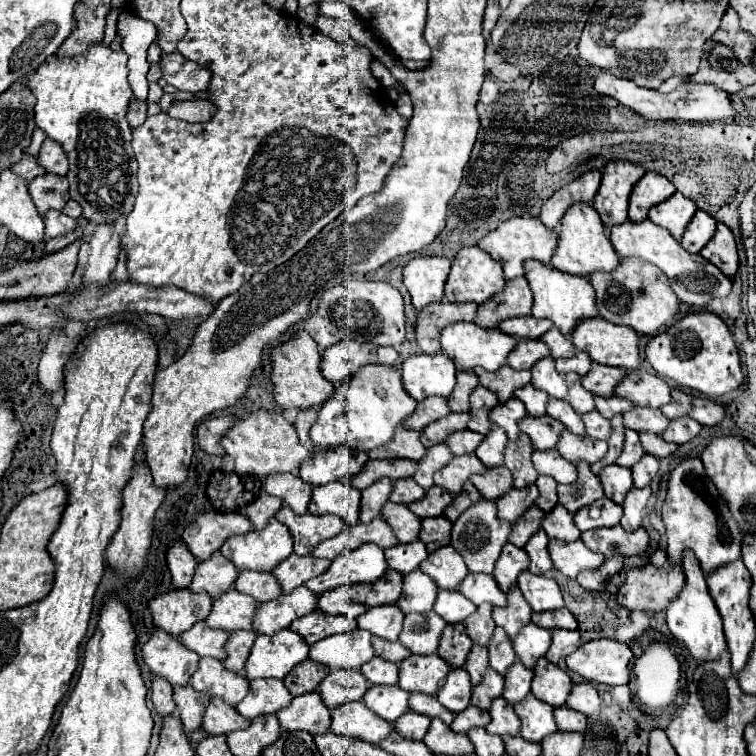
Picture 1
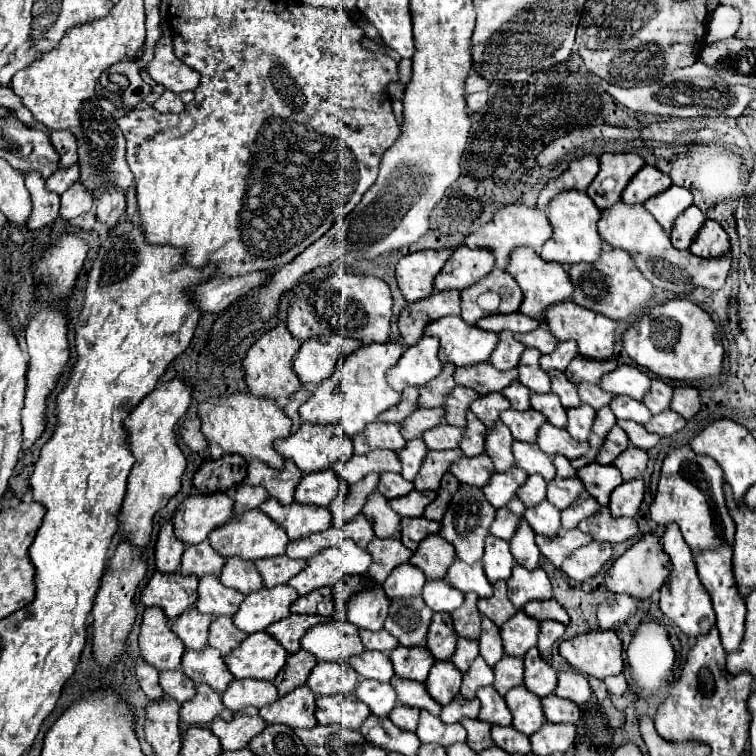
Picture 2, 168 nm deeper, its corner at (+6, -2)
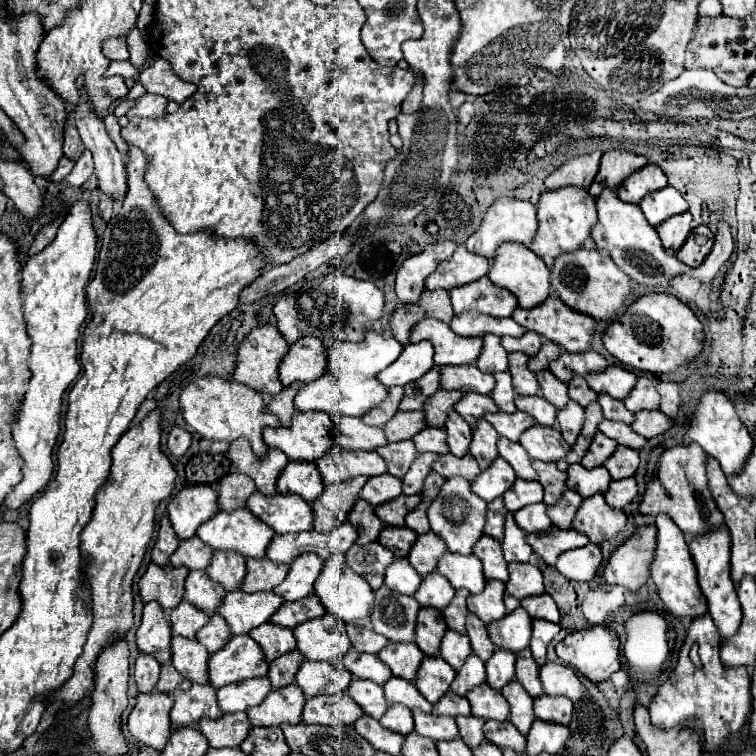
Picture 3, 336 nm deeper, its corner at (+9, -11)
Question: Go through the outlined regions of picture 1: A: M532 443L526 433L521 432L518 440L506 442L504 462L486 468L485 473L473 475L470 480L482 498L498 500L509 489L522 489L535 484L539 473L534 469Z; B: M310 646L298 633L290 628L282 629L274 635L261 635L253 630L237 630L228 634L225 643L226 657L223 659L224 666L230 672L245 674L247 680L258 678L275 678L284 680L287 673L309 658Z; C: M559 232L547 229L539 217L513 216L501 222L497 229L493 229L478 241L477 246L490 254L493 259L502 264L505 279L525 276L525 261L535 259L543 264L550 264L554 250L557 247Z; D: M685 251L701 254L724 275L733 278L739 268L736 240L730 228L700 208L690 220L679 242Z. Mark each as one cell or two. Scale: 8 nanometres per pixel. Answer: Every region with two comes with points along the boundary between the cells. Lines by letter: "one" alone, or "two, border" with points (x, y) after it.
A: two, border (502, 464), (512, 473), (513, 487)
B: two, border (257, 634), (245, 659), (245, 673)
C: one
D: two, border (717, 222), (713, 234), (701, 248), (701, 253)

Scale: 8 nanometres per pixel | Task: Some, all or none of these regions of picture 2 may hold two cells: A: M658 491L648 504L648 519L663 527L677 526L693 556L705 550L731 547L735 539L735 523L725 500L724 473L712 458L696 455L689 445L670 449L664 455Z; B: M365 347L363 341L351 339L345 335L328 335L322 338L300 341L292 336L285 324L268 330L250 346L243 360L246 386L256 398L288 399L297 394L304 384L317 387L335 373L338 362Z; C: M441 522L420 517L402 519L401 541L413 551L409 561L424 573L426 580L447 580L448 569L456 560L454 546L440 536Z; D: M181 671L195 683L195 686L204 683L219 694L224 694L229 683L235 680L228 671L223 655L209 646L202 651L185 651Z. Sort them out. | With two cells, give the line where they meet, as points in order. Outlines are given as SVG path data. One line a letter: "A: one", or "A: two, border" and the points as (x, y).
A: one
B: two, border (303, 342), (293, 359), (293, 371), (304, 383)
C: two, border (438, 534), (431, 534), (426, 537), (415, 549), (415, 552)
D: one

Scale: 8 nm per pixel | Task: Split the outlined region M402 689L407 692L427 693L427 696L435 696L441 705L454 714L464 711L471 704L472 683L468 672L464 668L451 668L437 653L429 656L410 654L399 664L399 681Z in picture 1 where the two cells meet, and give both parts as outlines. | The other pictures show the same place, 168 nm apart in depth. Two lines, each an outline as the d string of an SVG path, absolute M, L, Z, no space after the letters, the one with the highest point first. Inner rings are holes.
M437 653L429 656L410 654L399 664L399 681L407 692L427 693L435 696L443 680L449 676L450 666Z
M450 668L435 695L436 699L454 714L464 711L471 704L472 683L464 668Z

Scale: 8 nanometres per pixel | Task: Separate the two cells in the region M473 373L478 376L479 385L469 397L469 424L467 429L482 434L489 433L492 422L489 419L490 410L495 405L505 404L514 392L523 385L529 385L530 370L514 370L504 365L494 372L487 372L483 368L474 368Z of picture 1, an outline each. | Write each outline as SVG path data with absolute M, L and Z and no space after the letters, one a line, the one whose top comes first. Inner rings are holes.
M504 365L494 372L474 368L473 373L478 376L478 382L482 387L494 393L499 404L505 404L517 389L523 385L529 385L531 380L530 370L514 370L508 365Z
M479 384L470 395L469 400L470 419L469 424L467 424L467 429L485 436L486 433L489 433L491 425L493 425L490 422L489 413L495 405L499 404L498 399L492 391L489 391Z

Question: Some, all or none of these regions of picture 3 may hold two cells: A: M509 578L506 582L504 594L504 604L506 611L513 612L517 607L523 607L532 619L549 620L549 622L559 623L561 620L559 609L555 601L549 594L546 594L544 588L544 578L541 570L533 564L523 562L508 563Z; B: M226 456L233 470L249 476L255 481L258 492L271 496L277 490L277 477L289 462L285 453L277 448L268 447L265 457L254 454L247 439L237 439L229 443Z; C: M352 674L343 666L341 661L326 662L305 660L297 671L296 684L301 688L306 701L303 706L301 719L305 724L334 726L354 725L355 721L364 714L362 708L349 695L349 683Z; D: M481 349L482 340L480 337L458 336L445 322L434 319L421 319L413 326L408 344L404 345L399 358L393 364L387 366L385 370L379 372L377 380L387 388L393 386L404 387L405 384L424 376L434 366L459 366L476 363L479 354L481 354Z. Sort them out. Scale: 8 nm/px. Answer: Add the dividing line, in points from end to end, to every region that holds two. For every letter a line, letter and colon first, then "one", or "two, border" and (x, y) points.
A: two, border (543, 591), (527, 595), (519, 603), (520, 606)
B: one
C: two, border (347, 690), (326, 693), (306, 697)
D: two, border (408, 343), (426, 340), (433, 348), (433, 363), (435, 365)

